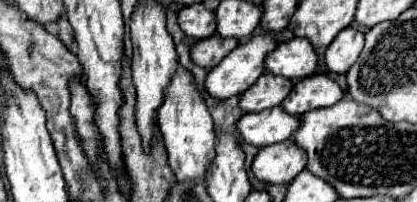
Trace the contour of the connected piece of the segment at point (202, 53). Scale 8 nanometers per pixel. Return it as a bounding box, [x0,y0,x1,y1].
[190,36,238,70]

